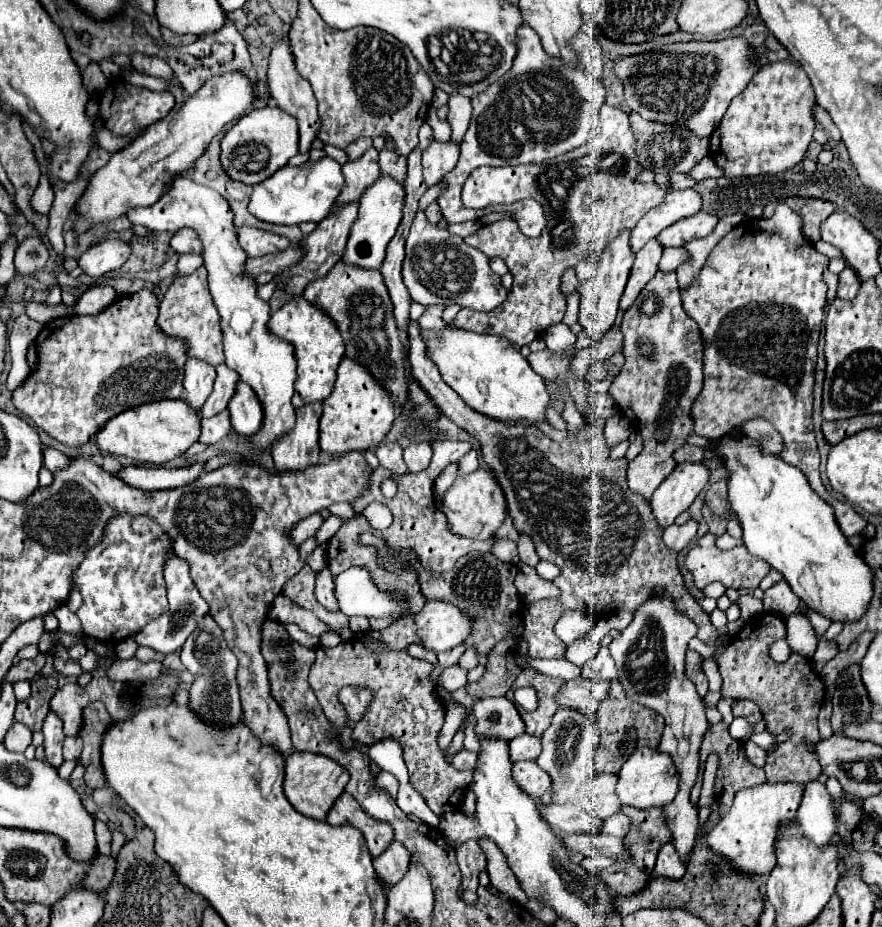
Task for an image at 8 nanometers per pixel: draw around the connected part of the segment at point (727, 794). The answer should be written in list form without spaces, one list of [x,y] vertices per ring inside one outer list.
[[[716,724],[716,726],[708,726],[706,730],[706,736],[702,740],[702,746],[700,746],[700,774],[698,774],[698,782],[694,784],[692,788],[692,794],[690,794],[690,800],[692,804],[698,802],[698,796],[700,796],[700,788],[702,788],[702,766],[708,758],[708,754],[716,752],[718,758],[720,758],[720,766],[718,766],[718,772],[716,772],[716,784],[714,784],[714,792],[716,792],[716,798],[720,804],[724,806],[730,806],[732,800],[734,800],[734,794],[744,790],[744,788],[750,788],[750,786],[758,786],[758,784],[764,784],[766,782],[766,776],[764,776],[764,770],[762,768],[756,768],[752,766],[748,760],[746,760],[746,754],[744,754],[744,748],[738,740],[730,738],[728,734],[728,724]]]

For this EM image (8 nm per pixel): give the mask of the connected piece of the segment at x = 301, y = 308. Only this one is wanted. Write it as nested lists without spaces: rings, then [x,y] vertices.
[[[304,298],[290,300],[280,310],[276,310],[270,316],[270,332],[274,336],[286,340],[294,346],[296,354],[296,382],[294,382],[294,398],[292,406],[300,408],[302,404],[320,402],[330,396],[334,382],[336,382],[336,368],[344,354],[344,342],[338,332],[338,328],[332,324],[332,320],[316,306],[310,306]]]

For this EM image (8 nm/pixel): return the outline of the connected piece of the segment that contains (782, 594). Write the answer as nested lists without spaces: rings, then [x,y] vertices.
[[[786,580],[776,582],[774,586],[770,586],[764,592],[764,610],[766,612],[774,612],[782,618],[788,618],[790,614],[794,614],[800,606],[800,598],[792,592],[792,588],[788,586]]]

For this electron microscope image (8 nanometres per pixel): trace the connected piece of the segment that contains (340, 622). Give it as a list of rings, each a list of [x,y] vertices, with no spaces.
[[[304,566],[294,578],[290,578],[284,584],[282,594],[292,598],[296,604],[300,604],[306,610],[312,610],[322,622],[326,622],[332,628],[342,628],[348,624],[348,618],[342,612],[328,612],[314,596],[314,584],[316,584],[316,572],[310,566]]]

